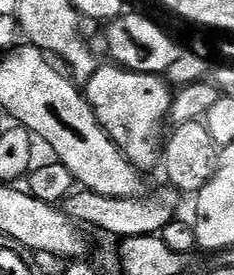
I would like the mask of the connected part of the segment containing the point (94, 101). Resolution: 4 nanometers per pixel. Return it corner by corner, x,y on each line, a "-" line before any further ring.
106,64
86,79
85,97
93,108
101,128
117,144
119,151
134,164
136,170
146,172
160,165
165,147
163,121
171,113
173,90
167,87
167,78
158,74
138,74
122,66

